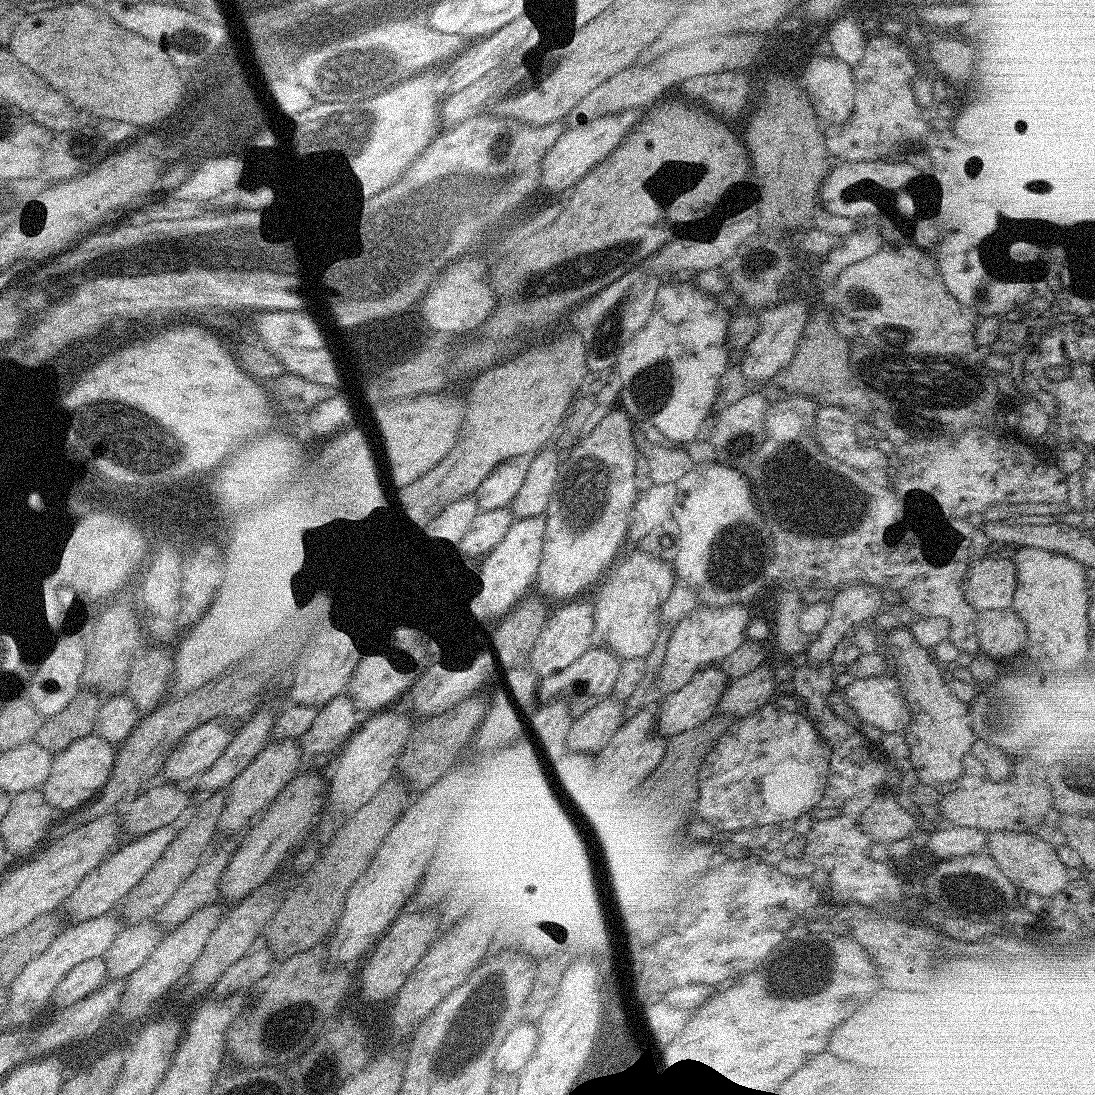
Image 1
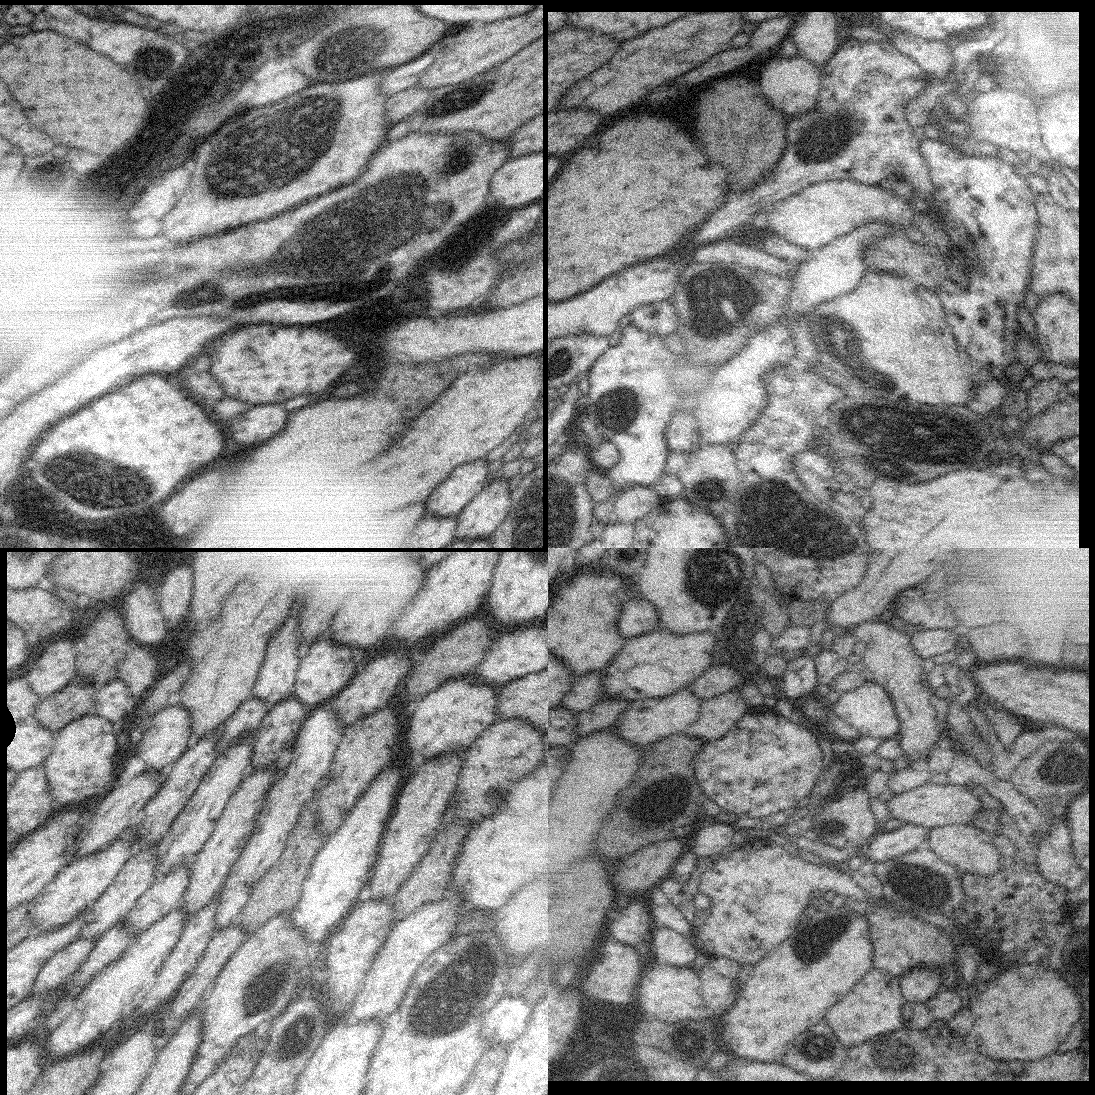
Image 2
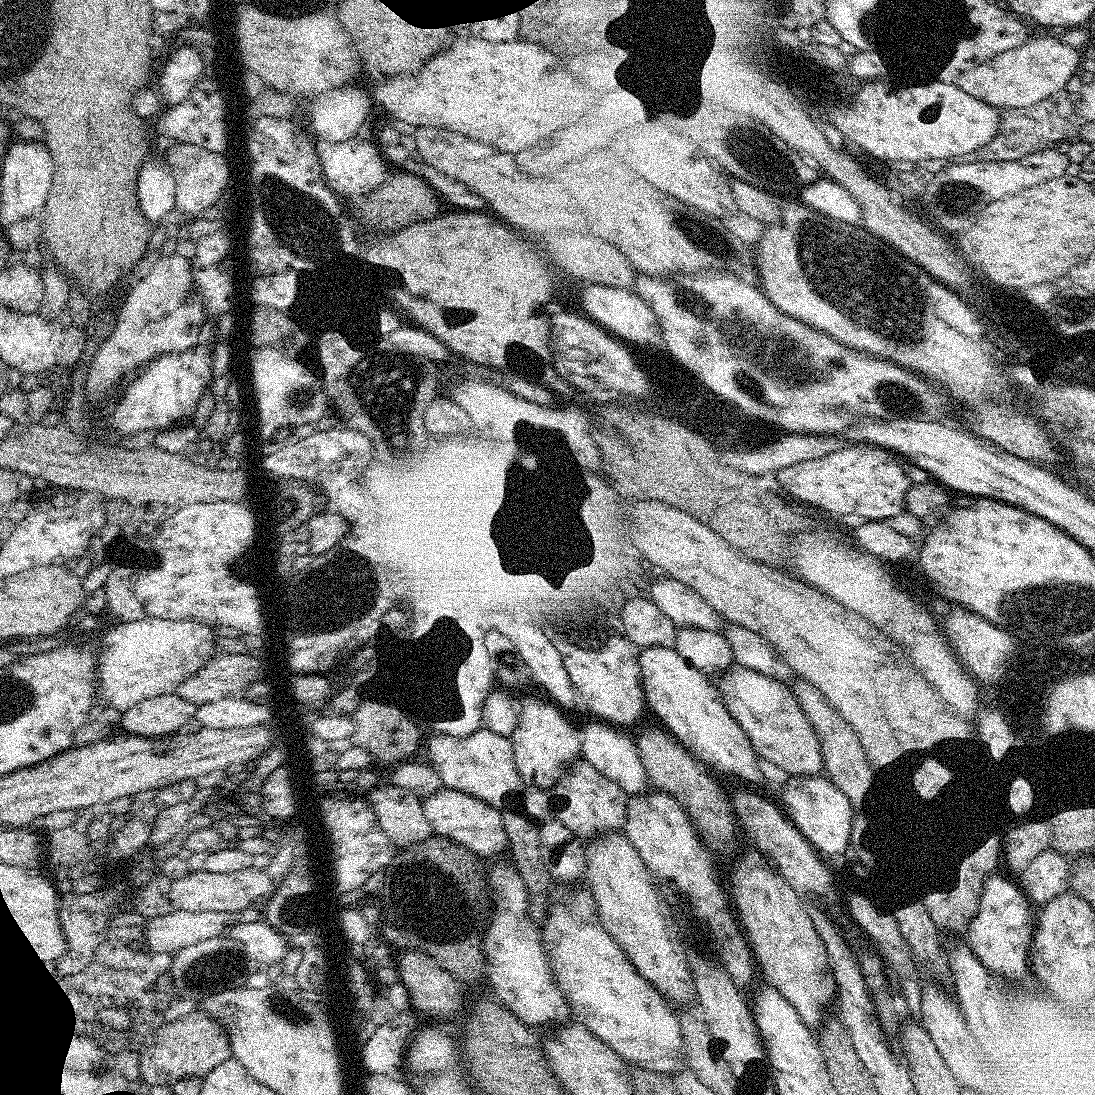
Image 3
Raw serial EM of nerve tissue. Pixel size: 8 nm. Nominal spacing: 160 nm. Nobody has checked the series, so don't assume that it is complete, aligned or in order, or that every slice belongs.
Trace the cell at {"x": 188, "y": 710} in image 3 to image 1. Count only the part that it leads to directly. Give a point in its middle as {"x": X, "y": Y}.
{"x": 1002, "y": 634}

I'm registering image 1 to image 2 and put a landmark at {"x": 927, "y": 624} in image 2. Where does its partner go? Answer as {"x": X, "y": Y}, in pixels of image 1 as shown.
{"x": 937, "y": 603}

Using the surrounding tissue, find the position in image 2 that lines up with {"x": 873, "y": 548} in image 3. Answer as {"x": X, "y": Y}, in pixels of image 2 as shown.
{"x": 275, "y": 433}

